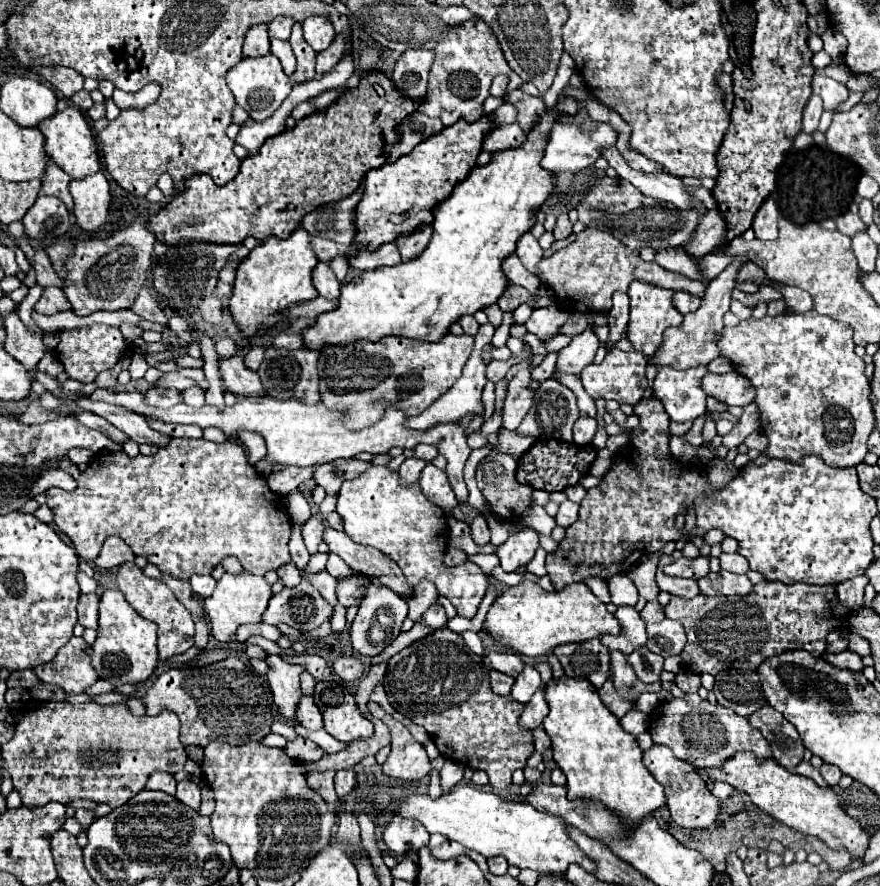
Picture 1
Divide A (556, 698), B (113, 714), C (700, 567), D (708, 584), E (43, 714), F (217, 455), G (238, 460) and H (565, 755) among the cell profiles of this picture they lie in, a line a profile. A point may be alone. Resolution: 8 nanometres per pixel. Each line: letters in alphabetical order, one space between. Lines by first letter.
A H
B E
C
D
F G

